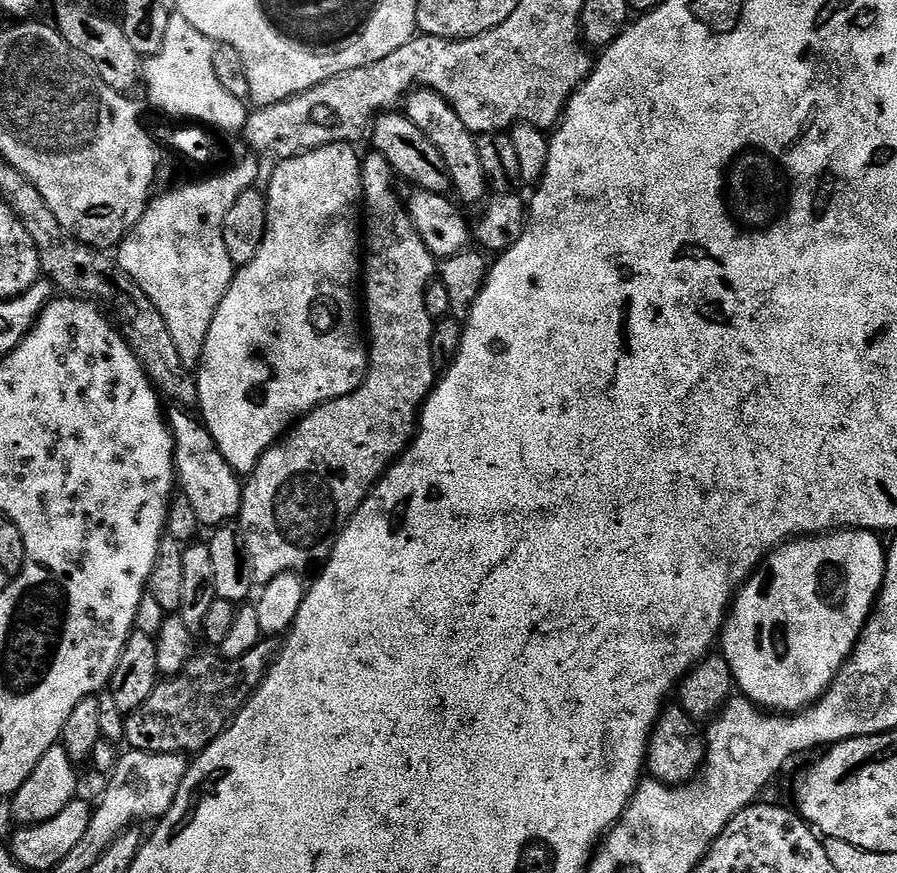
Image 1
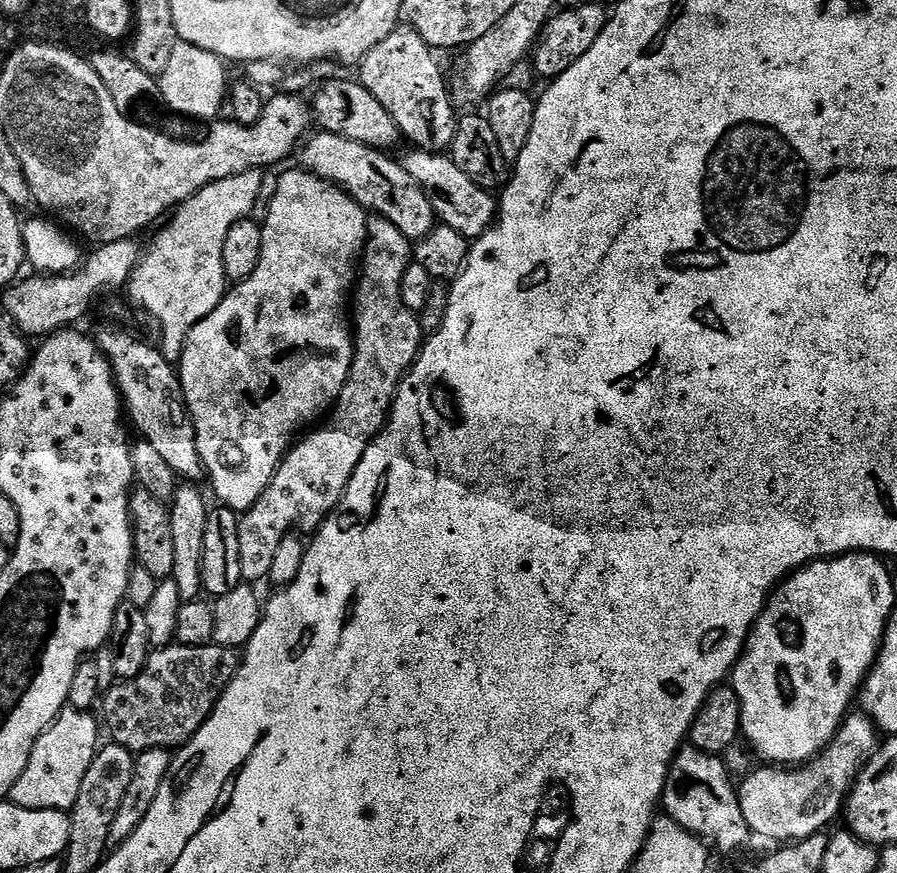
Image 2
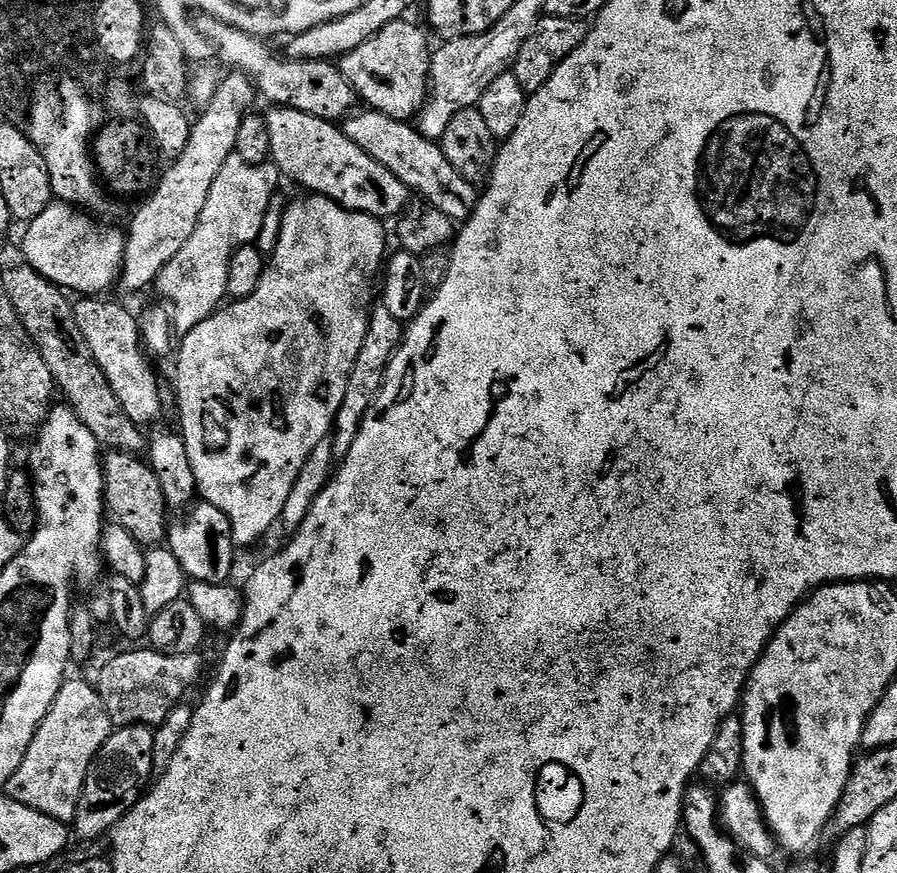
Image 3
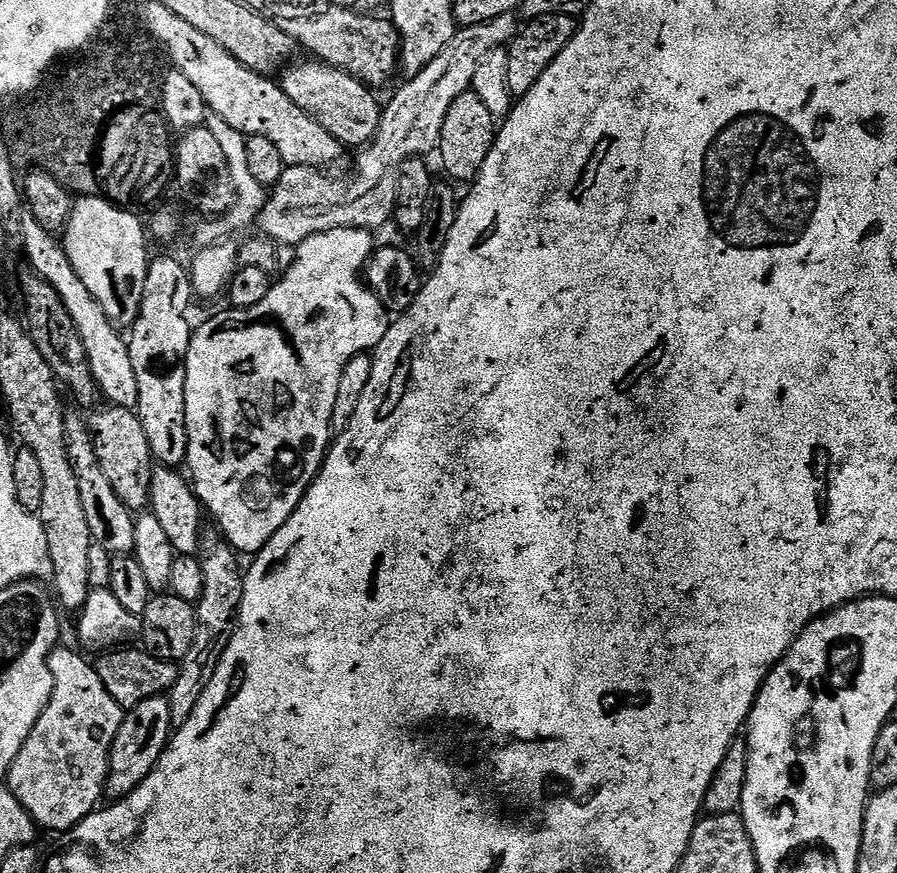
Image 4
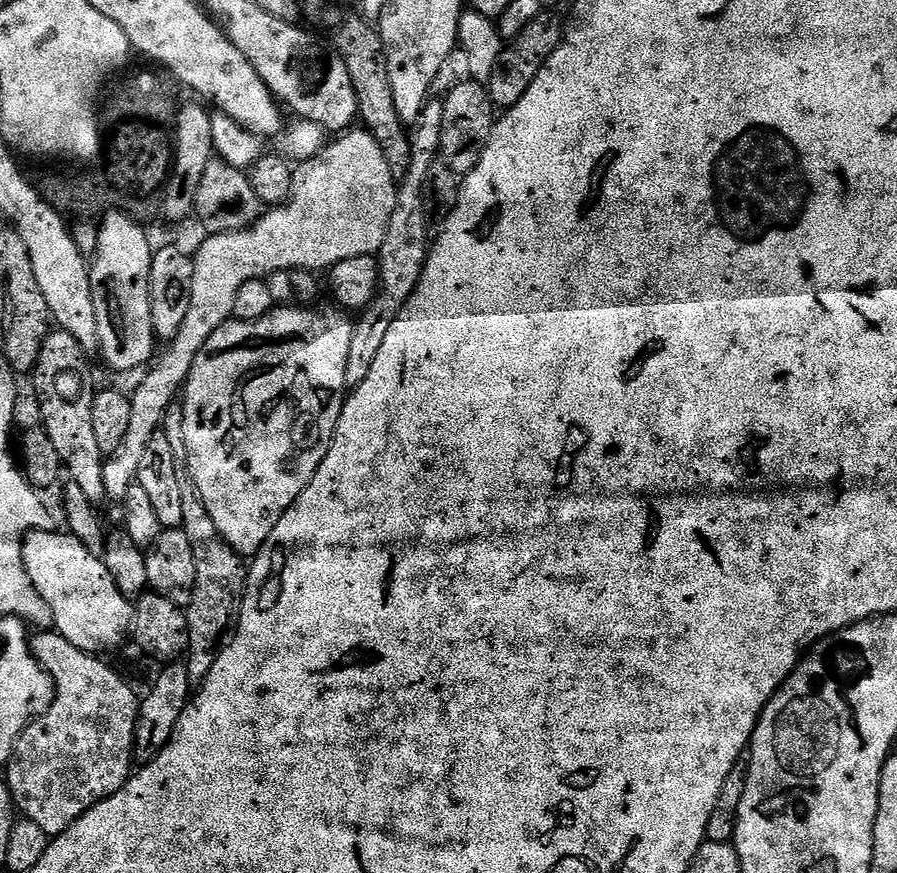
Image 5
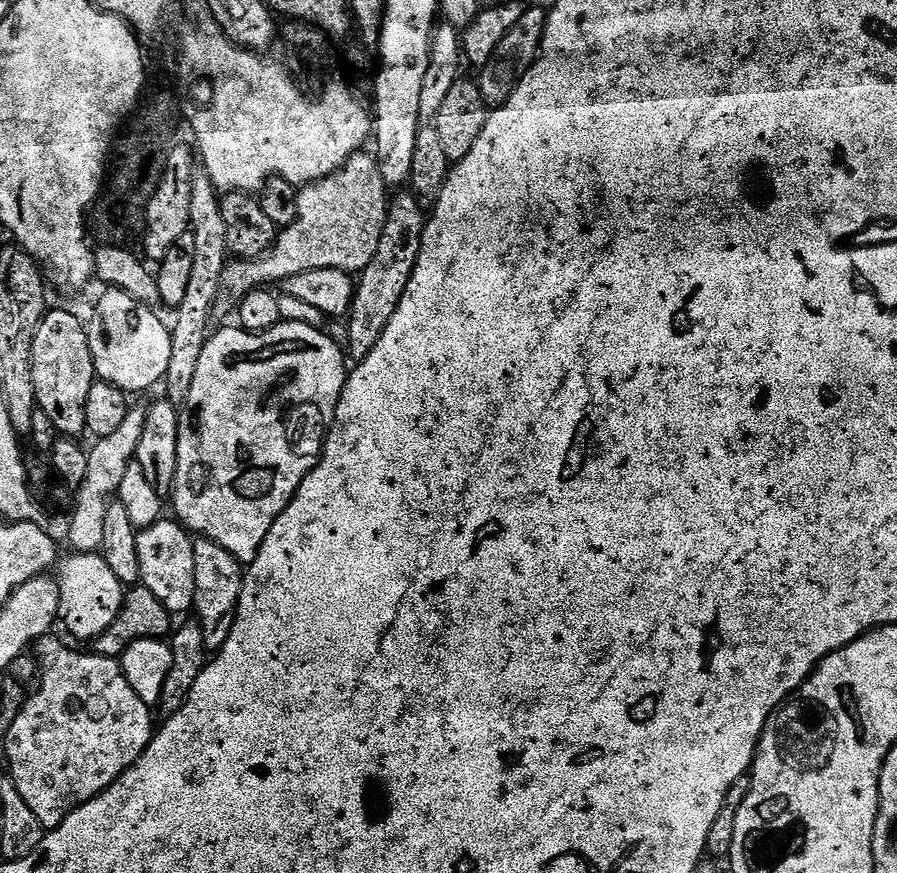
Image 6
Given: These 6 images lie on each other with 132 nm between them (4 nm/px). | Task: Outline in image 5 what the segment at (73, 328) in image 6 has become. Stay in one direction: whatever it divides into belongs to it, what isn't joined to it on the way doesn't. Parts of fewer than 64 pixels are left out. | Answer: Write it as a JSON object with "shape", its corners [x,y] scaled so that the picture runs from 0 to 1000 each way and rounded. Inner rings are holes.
{"shape":[[[66,378],[55,379],[51,392],[47,392],[47,405],[38,423],[40,449],[45,452],[45,477],[56,506],[65,514],[65,525],[74,537],[79,551],[91,559],[93,565],[106,580],[118,573],[116,551],[116,528],[118,520],[109,511],[105,497],[105,474],[103,455],[107,452],[108,441],[103,441],[103,422],[98,418],[99,404],[82,387],[82,383]]]}

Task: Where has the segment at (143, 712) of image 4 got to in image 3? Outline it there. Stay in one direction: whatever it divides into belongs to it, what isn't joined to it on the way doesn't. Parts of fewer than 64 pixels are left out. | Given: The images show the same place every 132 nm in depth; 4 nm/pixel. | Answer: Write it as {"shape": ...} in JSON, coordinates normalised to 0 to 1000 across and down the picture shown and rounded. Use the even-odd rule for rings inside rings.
{"shape":[[[164,829],[129,834],[109,859],[87,919],[82,953],[94,962],[110,963],[162,911],[171,892],[172,837]]]}

